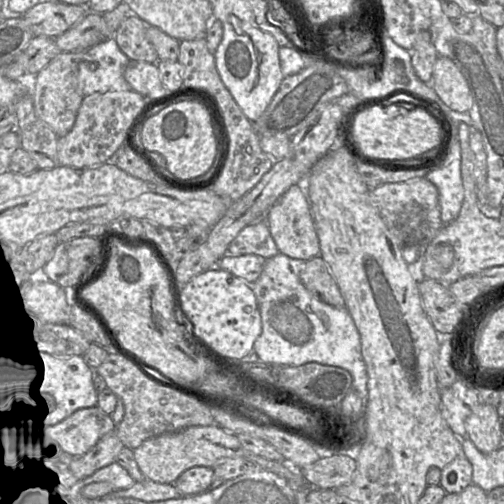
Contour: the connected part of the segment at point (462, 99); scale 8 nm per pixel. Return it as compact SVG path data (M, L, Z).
M439 56L431 80L426 83L451 110L468 112L472 97L468 83L457 66L447 57Z

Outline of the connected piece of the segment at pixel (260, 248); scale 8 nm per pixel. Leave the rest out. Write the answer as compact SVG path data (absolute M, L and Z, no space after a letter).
M265 220L244 227L227 249L227 255L255 254L264 259L272 258L278 253L280 252Z

